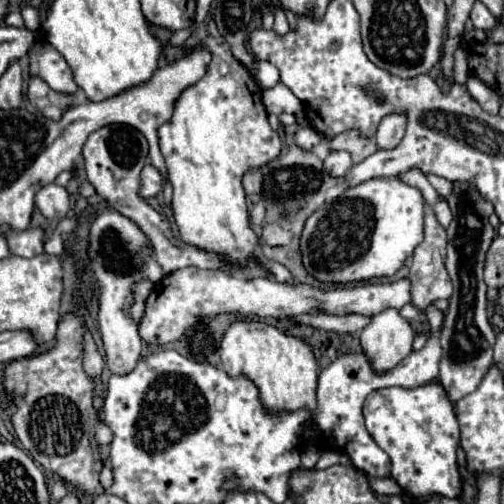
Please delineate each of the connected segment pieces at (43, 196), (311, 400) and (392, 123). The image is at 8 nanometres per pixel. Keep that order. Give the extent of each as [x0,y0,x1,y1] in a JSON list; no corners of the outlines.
[[36,185,70,221],[220,321,318,413],[374,113,404,149]]

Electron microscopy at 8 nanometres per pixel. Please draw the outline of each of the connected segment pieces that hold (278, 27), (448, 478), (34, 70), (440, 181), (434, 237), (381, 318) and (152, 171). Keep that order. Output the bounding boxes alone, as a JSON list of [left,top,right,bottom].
[[274,11,290,35],[364,381,462,503],[28,41,78,93],[428,173,452,197],[410,213,452,311],[360,309,414,373],[140,165,164,199]]

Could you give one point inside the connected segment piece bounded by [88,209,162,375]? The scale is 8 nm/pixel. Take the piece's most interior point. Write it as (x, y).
(119, 256)

